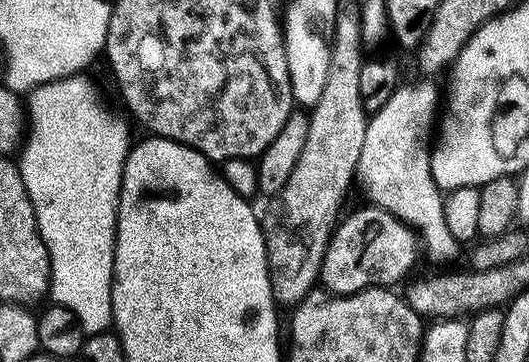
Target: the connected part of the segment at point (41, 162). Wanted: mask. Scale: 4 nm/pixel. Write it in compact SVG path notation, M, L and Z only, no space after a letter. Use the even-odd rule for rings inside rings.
M72 77L69 79L58 79L56 83L47 83L43 87L37 88L36 91L30 92L29 102L25 107L26 114L29 116L29 129L31 125L31 136L27 139L27 144L23 147L23 163L21 170L25 189L33 201L33 209L37 217L37 225L41 237L51 254L51 290L50 298L54 306L63 307L76 318L80 330L84 336L106 335L115 326L115 314L113 313L113 281L115 280L115 230L119 224L119 194L123 188L123 170L127 154L131 152L133 138L131 131L115 115L110 115L103 108L103 103L99 100L99 95L95 92L93 84L87 80L87 77Z

